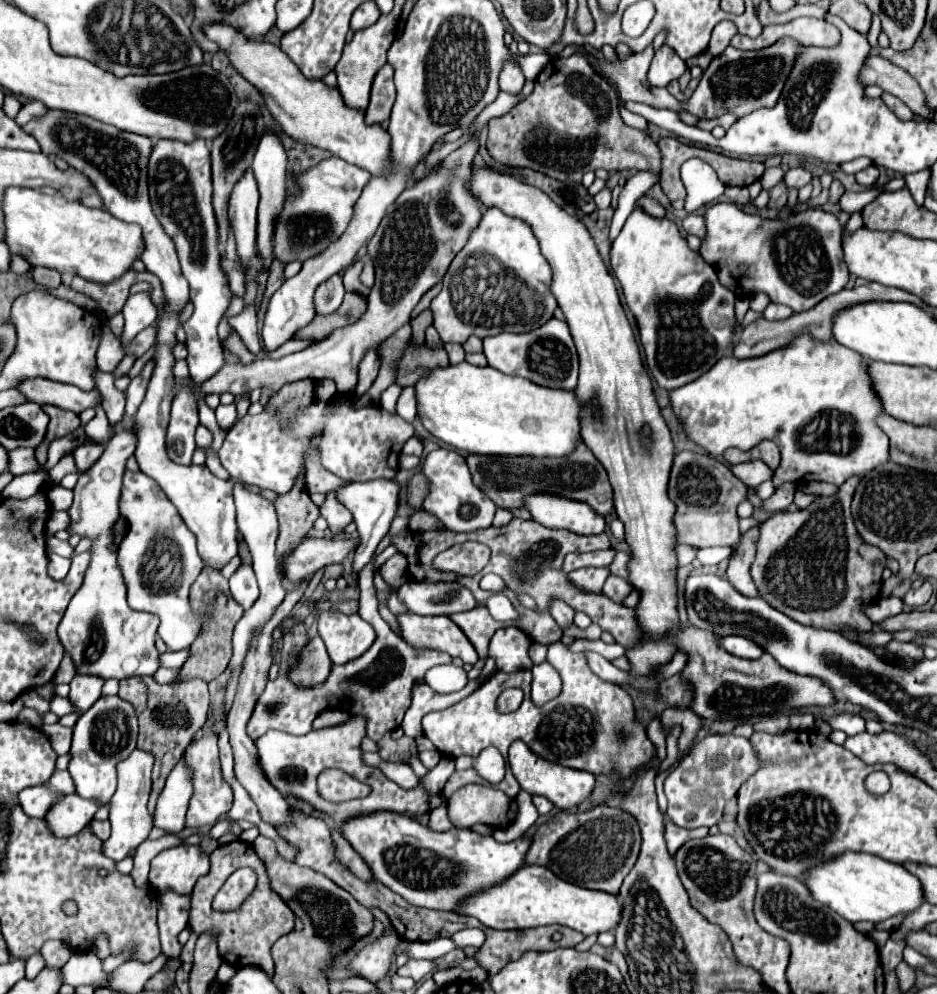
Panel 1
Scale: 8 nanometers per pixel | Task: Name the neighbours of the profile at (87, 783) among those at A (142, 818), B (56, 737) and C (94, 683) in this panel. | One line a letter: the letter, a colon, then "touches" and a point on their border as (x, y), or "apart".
A: touches (116, 774)
B: touches (71, 740)
C: touches (91, 706)

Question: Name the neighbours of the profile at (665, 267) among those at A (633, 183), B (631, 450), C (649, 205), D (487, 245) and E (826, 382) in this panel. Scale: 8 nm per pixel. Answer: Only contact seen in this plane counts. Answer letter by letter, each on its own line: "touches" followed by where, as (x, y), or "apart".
A: touches (623, 225)
B: touches (649, 374)
C: touches (649, 214)
D: apart
E: touches (702, 373)

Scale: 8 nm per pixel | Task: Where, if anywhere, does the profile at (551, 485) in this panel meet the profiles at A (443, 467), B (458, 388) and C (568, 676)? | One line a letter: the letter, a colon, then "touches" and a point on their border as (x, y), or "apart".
A: touches (477, 486)
B: touches (525, 454)
C: apart

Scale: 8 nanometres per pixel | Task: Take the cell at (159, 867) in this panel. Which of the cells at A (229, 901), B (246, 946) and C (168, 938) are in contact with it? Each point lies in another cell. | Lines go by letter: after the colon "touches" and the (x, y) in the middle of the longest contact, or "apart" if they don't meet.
A: apart
B: touches (200, 877)
C: touches (175, 892)

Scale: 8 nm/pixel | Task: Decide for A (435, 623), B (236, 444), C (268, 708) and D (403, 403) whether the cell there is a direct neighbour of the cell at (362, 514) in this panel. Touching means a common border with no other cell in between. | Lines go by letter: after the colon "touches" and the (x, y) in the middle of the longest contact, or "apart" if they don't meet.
A: apart
B: touches (371, 480)
C: touches (362, 569)
D: apart

